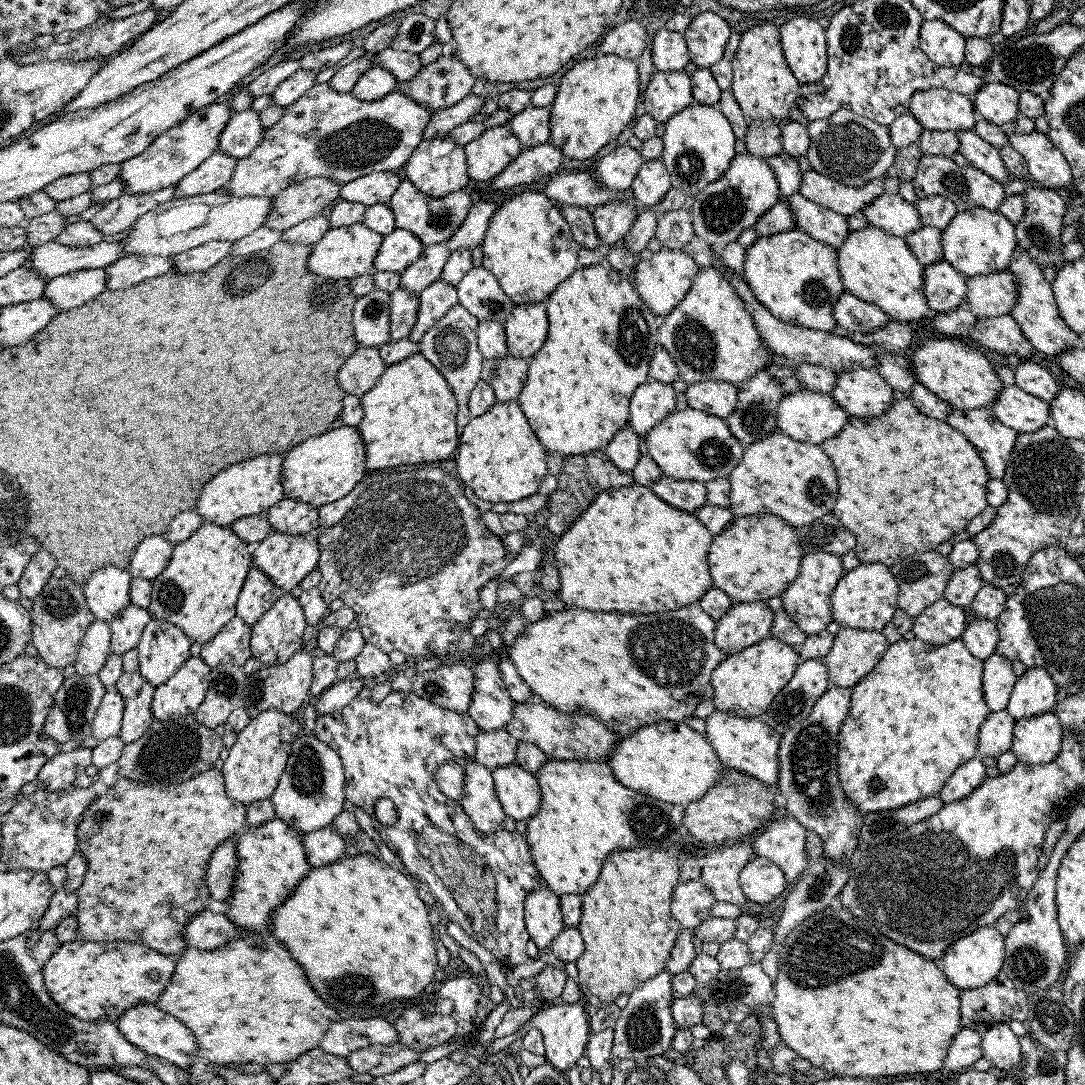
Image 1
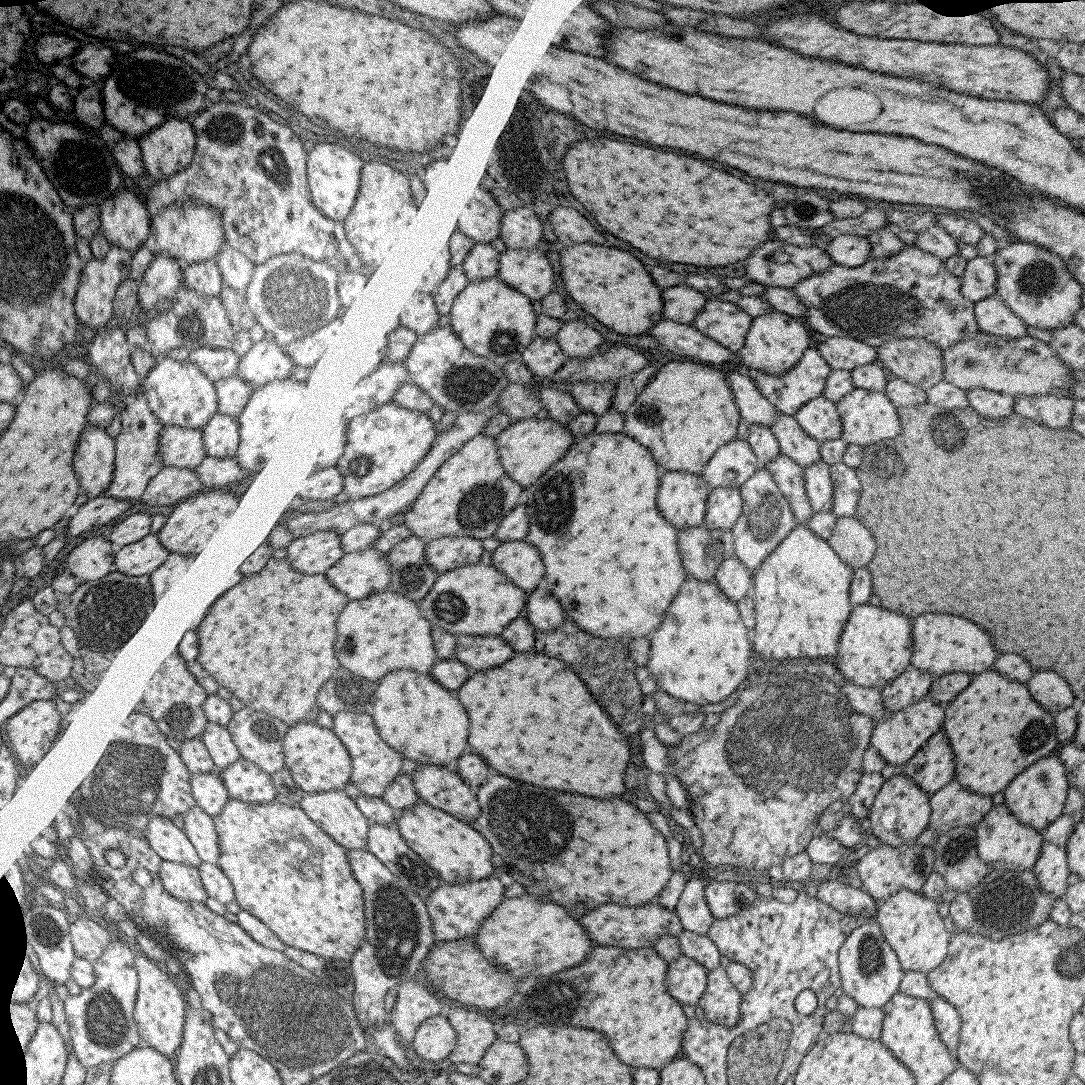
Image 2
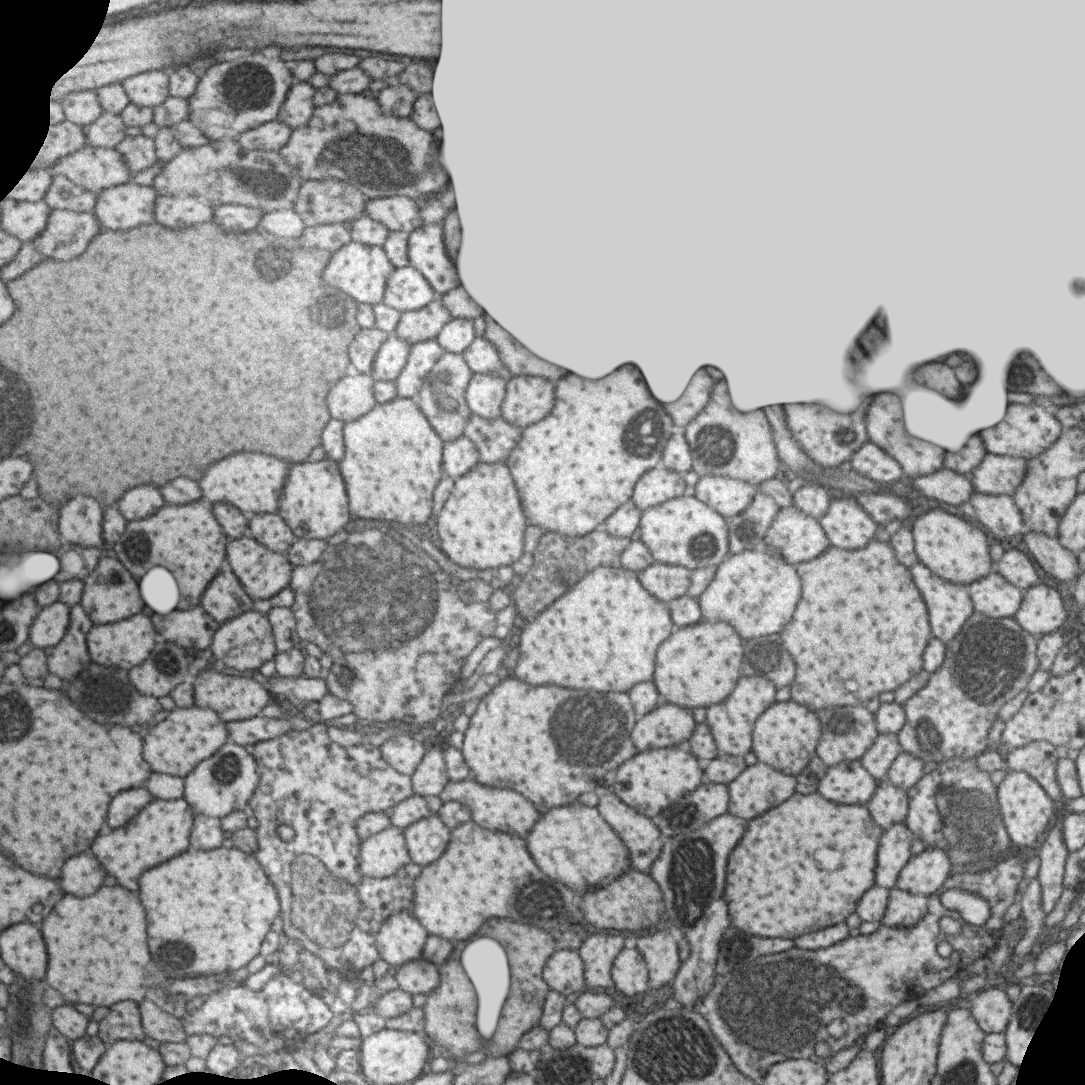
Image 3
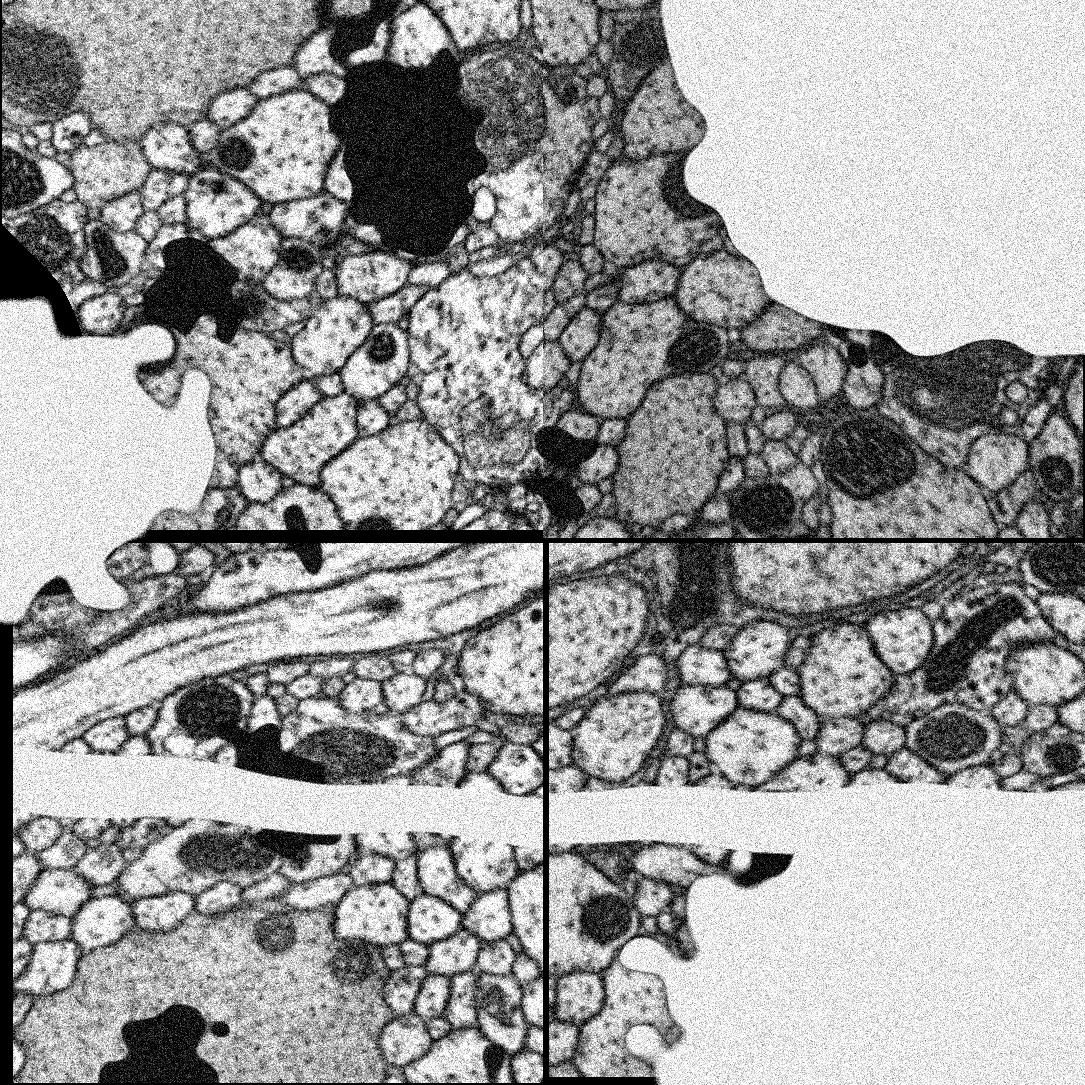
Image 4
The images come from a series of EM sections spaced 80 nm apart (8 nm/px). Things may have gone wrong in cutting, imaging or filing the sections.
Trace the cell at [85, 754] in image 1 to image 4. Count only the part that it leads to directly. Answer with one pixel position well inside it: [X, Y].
[101, 316]

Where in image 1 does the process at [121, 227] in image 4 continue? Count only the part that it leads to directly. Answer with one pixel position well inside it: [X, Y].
[97, 650]

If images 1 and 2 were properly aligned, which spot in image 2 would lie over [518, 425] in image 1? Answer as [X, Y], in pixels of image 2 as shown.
[683, 610]

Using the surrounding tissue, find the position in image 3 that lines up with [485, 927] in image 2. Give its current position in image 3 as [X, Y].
[610, 845]

